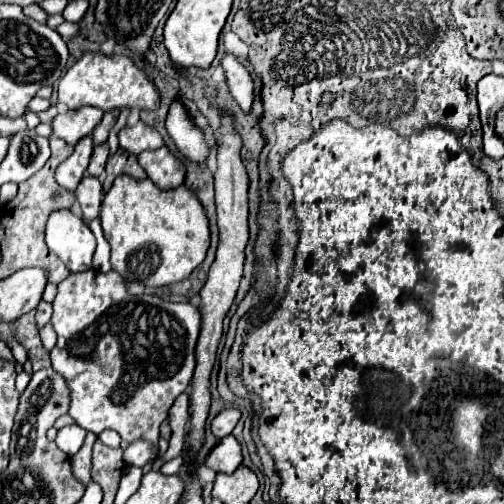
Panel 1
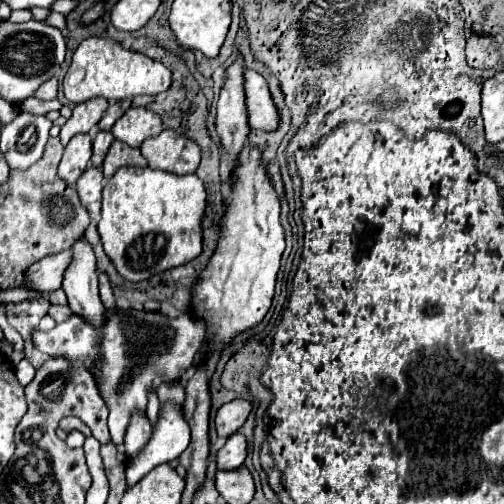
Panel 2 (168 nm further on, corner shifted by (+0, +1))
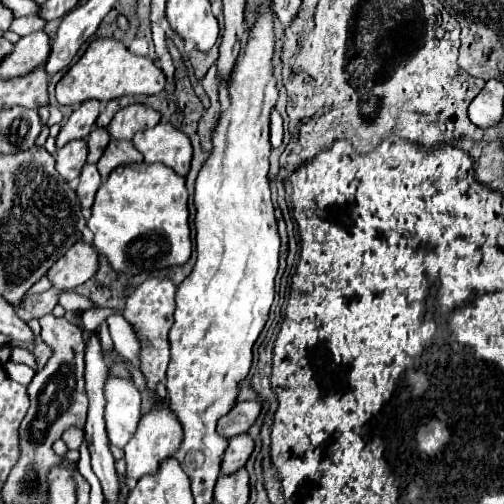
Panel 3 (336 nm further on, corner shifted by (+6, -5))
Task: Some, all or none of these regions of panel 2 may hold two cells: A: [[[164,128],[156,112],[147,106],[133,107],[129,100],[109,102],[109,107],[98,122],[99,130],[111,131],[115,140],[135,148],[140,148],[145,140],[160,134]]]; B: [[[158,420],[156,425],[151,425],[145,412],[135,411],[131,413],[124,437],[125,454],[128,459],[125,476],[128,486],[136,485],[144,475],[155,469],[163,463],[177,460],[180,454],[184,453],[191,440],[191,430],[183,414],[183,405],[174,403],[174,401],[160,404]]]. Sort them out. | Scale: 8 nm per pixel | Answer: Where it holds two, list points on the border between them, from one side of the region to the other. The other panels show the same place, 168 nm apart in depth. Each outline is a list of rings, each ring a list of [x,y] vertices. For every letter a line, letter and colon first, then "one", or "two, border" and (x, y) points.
A: two, border (131, 106), (113, 124), (111, 130)
B: two, border (153, 428), (147, 443), (128, 460)

